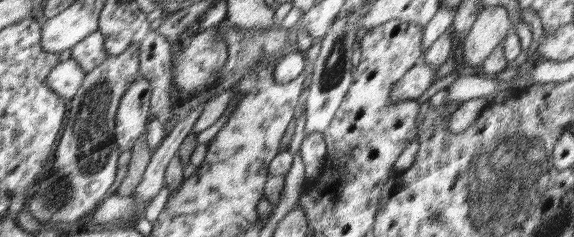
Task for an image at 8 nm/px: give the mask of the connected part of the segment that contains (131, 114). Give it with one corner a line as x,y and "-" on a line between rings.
137,75
131,81
130,88
123,93
118,106
117,125
114,133
118,135
119,146
123,150
131,149
146,131
150,120
150,101
153,96
151,82
143,75

